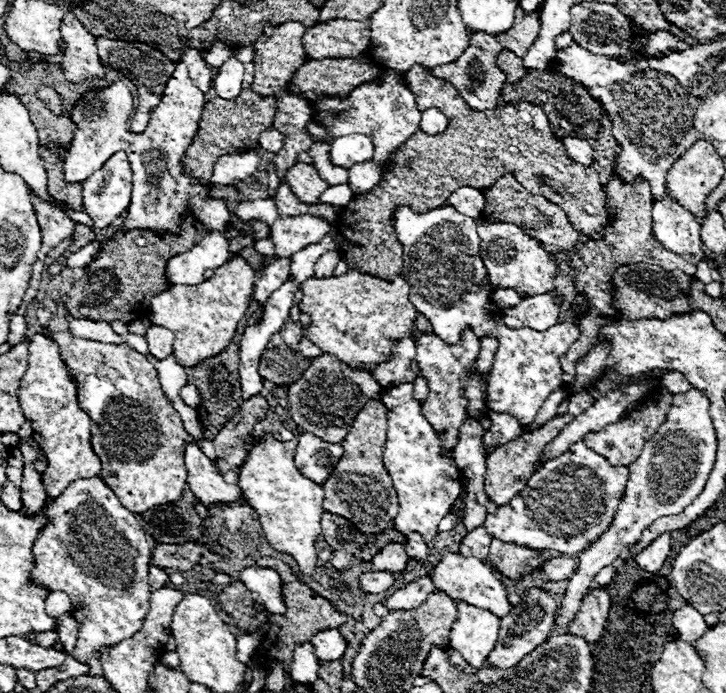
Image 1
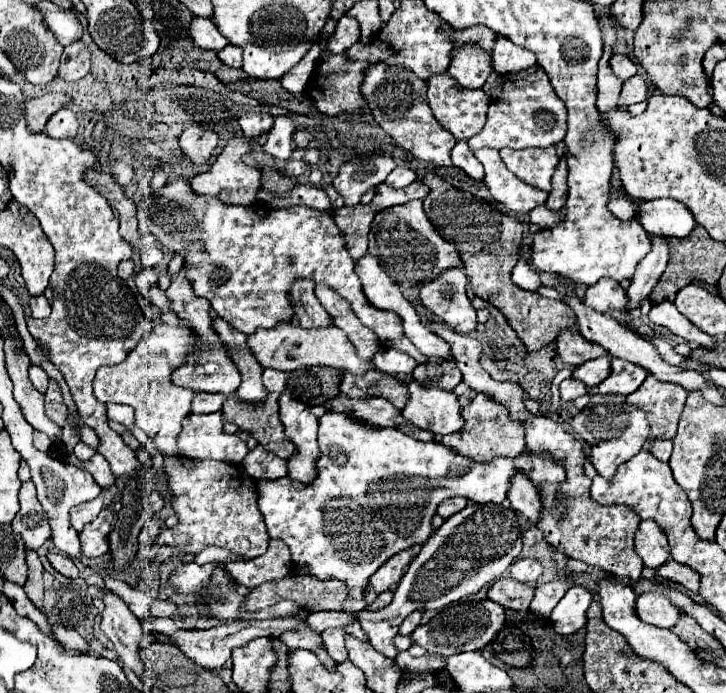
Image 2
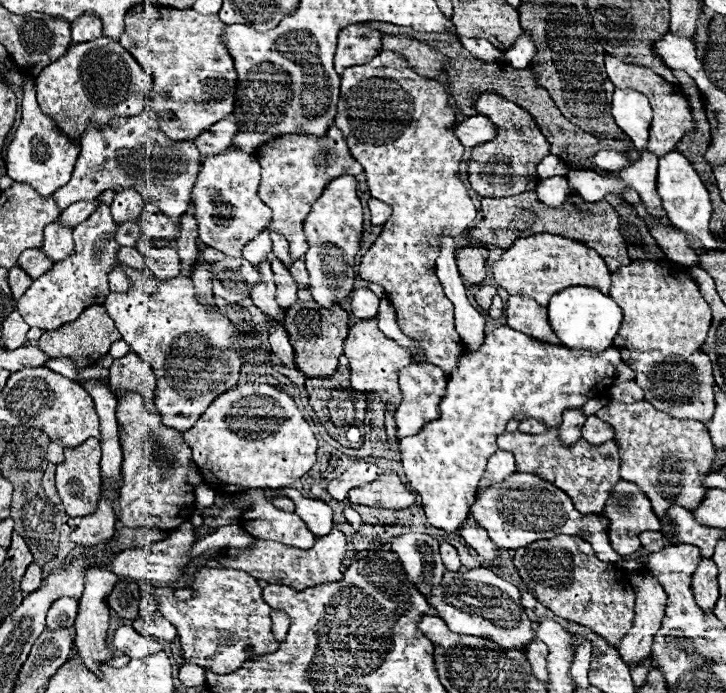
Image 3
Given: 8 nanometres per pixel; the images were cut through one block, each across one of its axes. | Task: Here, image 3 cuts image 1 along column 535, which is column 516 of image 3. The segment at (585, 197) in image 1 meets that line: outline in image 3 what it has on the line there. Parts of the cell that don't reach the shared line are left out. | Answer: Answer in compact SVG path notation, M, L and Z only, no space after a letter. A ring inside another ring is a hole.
M494 92L478 94L472 108L478 114L488 116L496 128L492 142L484 142L472 148L472 156L468 160L468 180L472 188L480 196L514 196L516 192L536 190L540 182L536 176L536 164L550 154L550 144L536 128L532 116L524 112L524 108Z

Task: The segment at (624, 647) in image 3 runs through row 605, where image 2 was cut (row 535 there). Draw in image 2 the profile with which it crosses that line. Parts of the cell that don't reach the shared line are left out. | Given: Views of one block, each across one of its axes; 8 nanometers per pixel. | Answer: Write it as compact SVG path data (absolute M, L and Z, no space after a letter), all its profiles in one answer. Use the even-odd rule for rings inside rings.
M652 520L640 522L634 538L636 554L642 558L644 566L658 568L664 562L670 560L670 546L666 540L666 534L660 530L660 526Z

